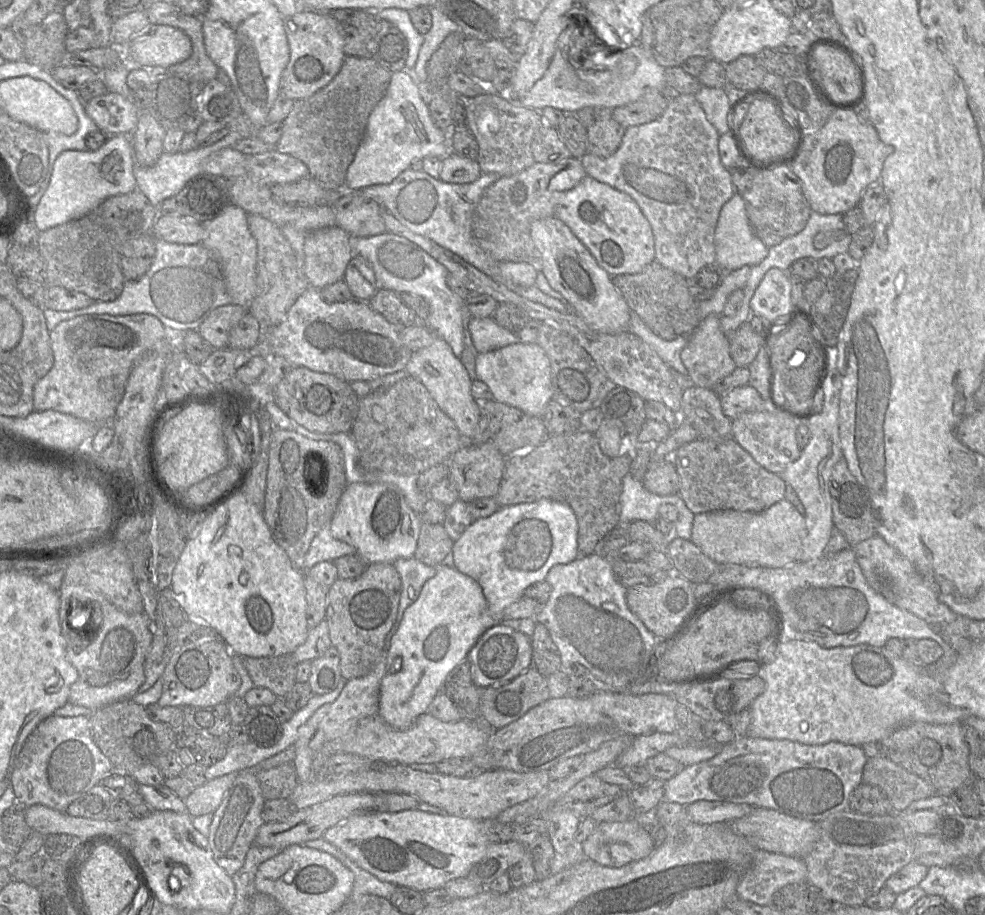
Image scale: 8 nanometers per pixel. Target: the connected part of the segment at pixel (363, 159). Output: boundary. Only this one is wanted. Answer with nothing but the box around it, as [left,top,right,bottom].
[345,72,453,191]

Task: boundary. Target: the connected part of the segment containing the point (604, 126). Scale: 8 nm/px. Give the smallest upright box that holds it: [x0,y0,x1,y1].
[587,109,625,158]

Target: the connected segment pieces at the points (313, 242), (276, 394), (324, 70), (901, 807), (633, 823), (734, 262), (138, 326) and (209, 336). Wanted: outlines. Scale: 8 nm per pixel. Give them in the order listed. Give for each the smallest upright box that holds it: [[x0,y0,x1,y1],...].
[[304,226,354,289],[272,367,360,434],[280,10,344,100],[862,756,935,812],[581,817,656,868],[714,193,769,272],[33,314,175,425],[197,303,248,349]]

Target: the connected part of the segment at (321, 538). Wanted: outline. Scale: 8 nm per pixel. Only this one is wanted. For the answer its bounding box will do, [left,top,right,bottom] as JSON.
[304,522,357,569]

